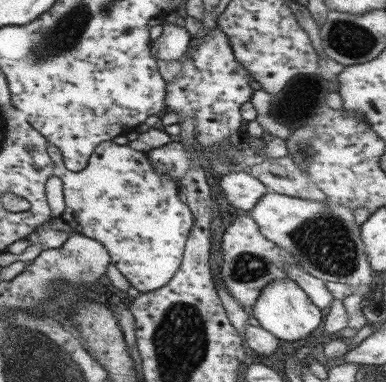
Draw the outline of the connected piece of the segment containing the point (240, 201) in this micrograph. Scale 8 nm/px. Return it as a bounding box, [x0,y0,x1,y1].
[219,170,268,210]

